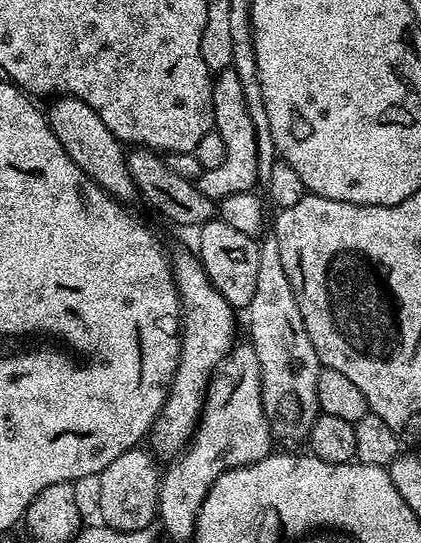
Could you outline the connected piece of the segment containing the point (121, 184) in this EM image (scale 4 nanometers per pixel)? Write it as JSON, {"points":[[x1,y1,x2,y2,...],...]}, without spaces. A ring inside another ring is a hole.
{"points":[[58,97,51,103,54,104,51,105,50,111,45,112,46,121,54,130,54,136,58,138,60,145,64,145,68,157,72,157,78,168,113,199,127,201,126,199,135,198,136,188,130,178,122,140,110,132,108,125,104,125,98,114,88,105,84,105,84,101]]}

